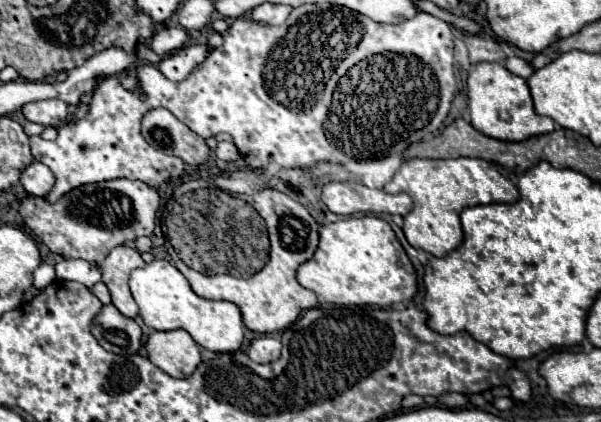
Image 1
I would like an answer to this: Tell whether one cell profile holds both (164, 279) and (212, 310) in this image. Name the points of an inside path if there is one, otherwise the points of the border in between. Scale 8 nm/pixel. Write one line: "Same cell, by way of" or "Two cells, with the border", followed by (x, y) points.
Same cell, by way of (190, 297)

